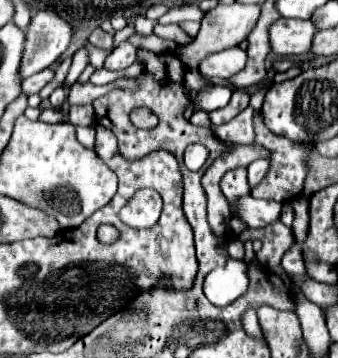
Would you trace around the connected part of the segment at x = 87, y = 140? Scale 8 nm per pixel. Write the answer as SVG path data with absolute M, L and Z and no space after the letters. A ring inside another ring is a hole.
M76 127L76 135L78 135L78 141L84 145L84 147L88 147L88 149L92 149L94 147L94 129L92 127Z

